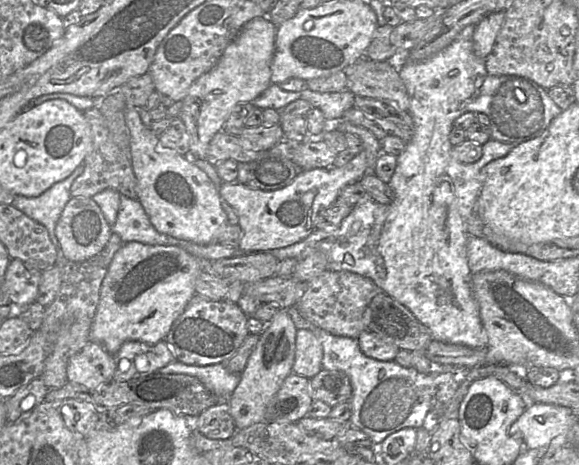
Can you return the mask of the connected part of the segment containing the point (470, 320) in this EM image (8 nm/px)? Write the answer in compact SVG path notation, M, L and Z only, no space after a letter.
M475 25L464 27L451 44L425 61L398 59L399 74L410 99L408 112L414 122L414 133L397 157L394 174L387 183L394 194L391 203L380 204L370 200L356 204L336 230L326 232L314 229L302 241L270 252L279 261L286 258L301 261L314 252L322 252L327 257L327 270L348 271L371 279L382 291L408 308L428 328L432 340L469 348L486 348L488 337L472 291L472 273L467 256L467 222L473 212L476 213L476 201L485 181L486 165L484 162L479 166L479 161L463 164L455 160L451 155L453 146L449 135L454 121L462 114L484 113L490 120L491 139L520 144L539 136L562 109L549 97L546 89L527 78L489 75L485 59L473 52L474 30Z

